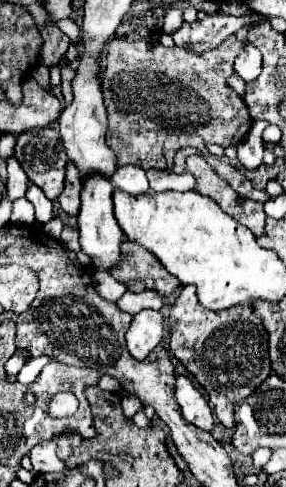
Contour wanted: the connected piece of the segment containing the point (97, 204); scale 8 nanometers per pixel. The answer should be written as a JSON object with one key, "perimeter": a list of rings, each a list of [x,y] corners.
{"perimeter":[[[89,174],[83,178],[81,186],[81,212],[79,212],[79,232],[81,232],[81,250],[93,258],[93,266],[99,270],[111,270],[121,260],[121,228],[113,216],[113,184],[103,174]]]}

